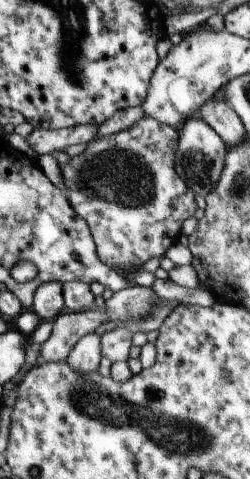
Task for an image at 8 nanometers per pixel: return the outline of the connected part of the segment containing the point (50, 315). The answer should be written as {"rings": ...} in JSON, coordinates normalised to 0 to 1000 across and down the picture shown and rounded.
{"rings":[[[188,589],[188,593],[164,593],[148,601],[128,649],[172,672],[208,672],[256,647],[264,647],[264,641],[244,589]]]}

